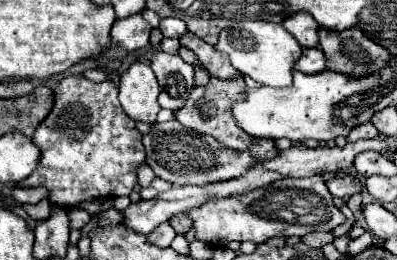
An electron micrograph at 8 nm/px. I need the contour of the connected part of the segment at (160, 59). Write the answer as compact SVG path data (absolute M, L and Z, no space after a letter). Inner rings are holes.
M162 51L152 57L150 67L160 85L160 107L170 111L182 109L194 87L194 67L182 61L180 55L170 55Z

